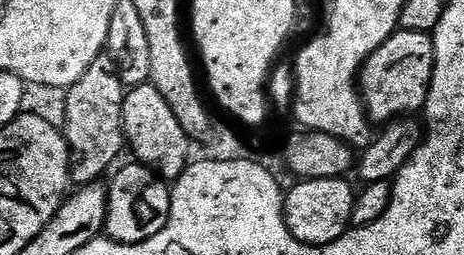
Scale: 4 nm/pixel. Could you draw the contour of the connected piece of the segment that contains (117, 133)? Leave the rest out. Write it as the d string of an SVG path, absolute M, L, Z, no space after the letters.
M102 52L85 71L80 81L76 81L65 92L66 127L64 134L70 147L70 178L75 184L97 183L102 174L113 165L127 146L126 128L122 124L122 110L128 88L122 82L116 65L109 52Z

